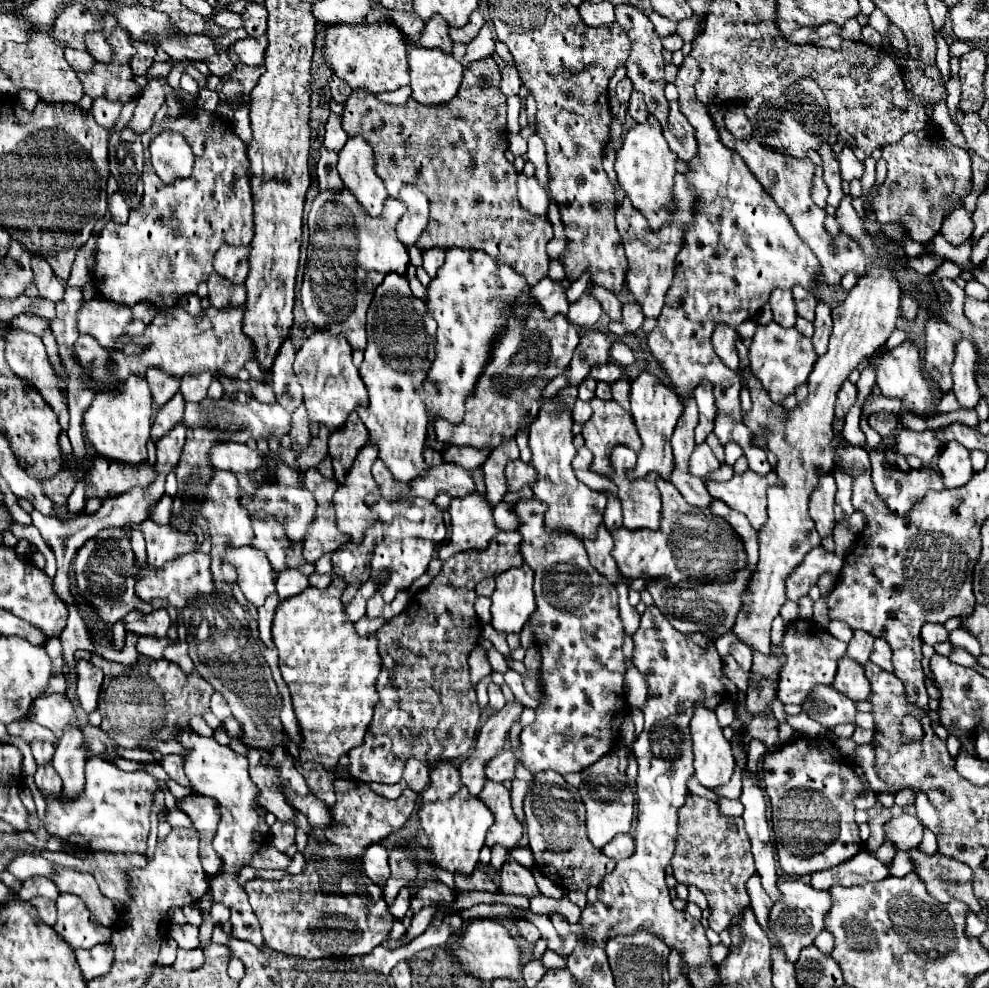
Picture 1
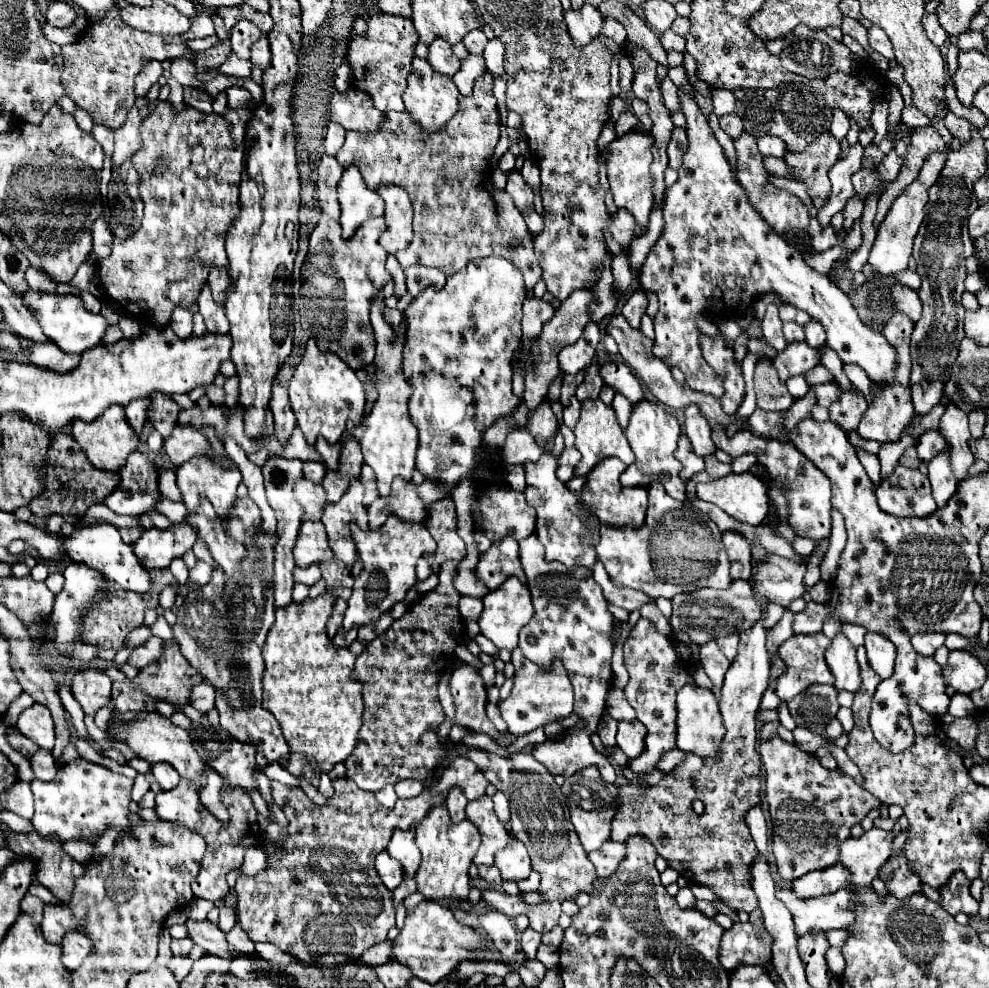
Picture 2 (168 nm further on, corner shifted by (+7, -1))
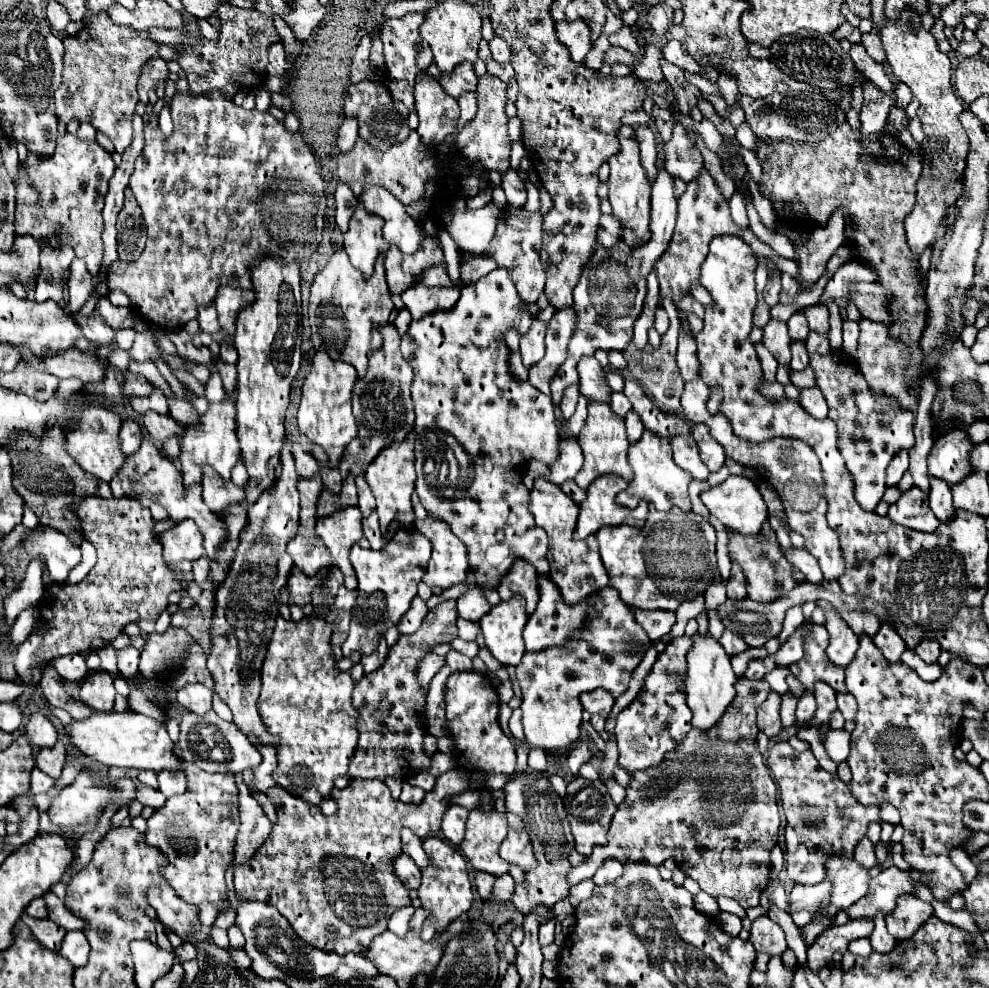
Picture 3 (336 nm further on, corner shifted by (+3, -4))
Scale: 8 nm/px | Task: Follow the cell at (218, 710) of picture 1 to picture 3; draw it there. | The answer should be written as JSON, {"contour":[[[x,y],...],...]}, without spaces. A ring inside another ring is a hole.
{"contour":[[[189,685],[177,691],[177,703],[183,709],[193,711],[197,715],[205,715],[211,711],[211,697],[213,697],[213,691],[207,689],[205,685]]]}

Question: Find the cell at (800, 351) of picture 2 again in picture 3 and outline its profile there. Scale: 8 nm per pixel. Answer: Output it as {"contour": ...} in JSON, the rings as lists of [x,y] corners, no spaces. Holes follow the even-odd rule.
{"contour":[[[815,331],[809,333],[805,345],[807,345],[807,351],[809,351],[809,353],[825,355],[825,353],[831,351],[831,349],[829,349],[829,339],[827,339],[827,335],[819,335],[819,333],[815,333]]]}

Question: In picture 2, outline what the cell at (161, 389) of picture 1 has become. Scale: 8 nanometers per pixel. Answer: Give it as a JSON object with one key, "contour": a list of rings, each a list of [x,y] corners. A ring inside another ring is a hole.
{"contour":[[[137,400],[137,402],[131,402],[129,406],[125,406],[125,420],[135,430],[137,436],[141,436],[141,432],[143,432],[147,408],[149,408],[149,400]]]}

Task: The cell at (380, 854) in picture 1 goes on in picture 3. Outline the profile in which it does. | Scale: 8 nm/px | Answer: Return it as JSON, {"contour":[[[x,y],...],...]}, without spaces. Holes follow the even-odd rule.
{"contour":[[[405,853],[393,857],[391,867],[393,867],[395,875],[399,877],[399,881],[401,881],[407,889],[417,889],[417,887],[419,887],[419,881],[421,881],[419,867],[417,867]]]}

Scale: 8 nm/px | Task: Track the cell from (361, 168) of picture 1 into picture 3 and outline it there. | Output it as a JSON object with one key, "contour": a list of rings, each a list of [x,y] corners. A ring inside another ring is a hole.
{"contour":[[[357,201],[355,213],[349,223],[349,231],[343,235],[345,237],[343,247],[349,255],[351,265],[363,271],[363,277],[369,277],[373,273],[373,263],[377,255],[389,249],[381,235],[381,227],[383,227],[381,217],[367,213],[361,201]]]}

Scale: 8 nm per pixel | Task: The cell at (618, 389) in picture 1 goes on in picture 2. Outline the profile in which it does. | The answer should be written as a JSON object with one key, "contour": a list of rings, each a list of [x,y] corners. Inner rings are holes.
{"contour":[[[615,394],[613,410],[615,410],[615,414],[617,414],[617,420],[619,420],[621,428],[627,428],[629,416],[631,416],[631,410],[633,410],[633,406],[629,404],[629,400],[627,400],[625,396],[621,396],[621,394]]]}

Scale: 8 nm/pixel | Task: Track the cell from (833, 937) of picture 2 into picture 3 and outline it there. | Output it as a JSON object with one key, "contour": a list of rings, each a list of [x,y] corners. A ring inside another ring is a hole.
{"contour":[[[867,937],[855,939],[855,941],[851,941],[849,951],[851,951],[851,953],[855,953],[855,955],[863,955],[863,957],[867,957],[867,955],[871,953],[871,943],[869,943],[869,939],[867,939]]]}

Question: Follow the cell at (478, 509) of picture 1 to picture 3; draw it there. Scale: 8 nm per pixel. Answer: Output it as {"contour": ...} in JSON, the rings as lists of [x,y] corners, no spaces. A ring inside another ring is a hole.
{"contour":[[[427,517],[423,521],[417,521],[415,527],[433,545],[429,569],[425,571],[423,581],[431,587],[441,587],[441,589],[463,583],[469,571],[467,549],[451,533],[449,525],[445,525],[445,521],[435,521],[435,517]]]}

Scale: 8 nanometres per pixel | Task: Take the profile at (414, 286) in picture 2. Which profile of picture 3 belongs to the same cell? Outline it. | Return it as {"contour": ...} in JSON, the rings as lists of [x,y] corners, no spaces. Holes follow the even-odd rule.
{"contour":[[[411,285],[401,293],[405,307],[411,311],[413,319],[427,317],[439,309],[451,309],[457,303],[459,289],[457,287],[425,287]]]}

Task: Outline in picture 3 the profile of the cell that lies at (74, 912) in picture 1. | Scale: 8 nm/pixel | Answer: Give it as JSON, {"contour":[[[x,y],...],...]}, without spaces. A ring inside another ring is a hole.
{"contour":[[[23,913],[21,919],[29,925],[29,929],[33,931],[33,935],[37,937],[37,941],[41,941],[41,945],[45,945],[51,951],[59,951],[61,941],[63,941],[63,937],[67,933],[63,927],[59,927],[51,919],[33,919],[27,913]]]}

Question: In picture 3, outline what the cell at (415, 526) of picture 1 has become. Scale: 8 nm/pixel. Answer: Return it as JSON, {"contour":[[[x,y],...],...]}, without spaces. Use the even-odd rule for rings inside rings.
{"contour":[[[415,527],[413,533],[405,533],[405,529],[397,529],[393,539],[379,551],[363,549],[359,545],[351,547],[351,565],[359,579],[359,595],[351,611],[353,619],[351,619],[349,637],[343,643],[345,657],[351,651],[359,651],[361,655],[373,653],[387,629],[385,623],[399,623],[399,619],[407,613],[411,599],[417,595],[417,583],[425,575],[429,557],[431,557],[429,539]]]}

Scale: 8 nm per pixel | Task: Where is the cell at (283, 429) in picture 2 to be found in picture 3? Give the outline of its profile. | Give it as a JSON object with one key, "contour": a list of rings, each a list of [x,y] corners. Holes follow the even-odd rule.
{"contour":[[[285,435],[281,449],[281,475],[269,489],[249,507],[247,525],[241,531],[239,545],[235,549],[235,561],[231,563],[229,577],[219,585],[217,609],[213,615],[213,649],[207,657],[207,667],[213,675],[213,689],[233,713],[233,723],[247,737],[257,737],[259,743],[273,745],[273,737],[265,729],[257,713],[257,697],[261,685],[261,661],[265,661],[265,649],[273,635],[279,603],[279,589],[287,583],[293,561],[285,551],[287,541],[297,535],[299,525],[299,493],[295,471],[295,459],[291,455],[291,437]],[[253,597],[249,605],[237,605],[239,599]]]}

